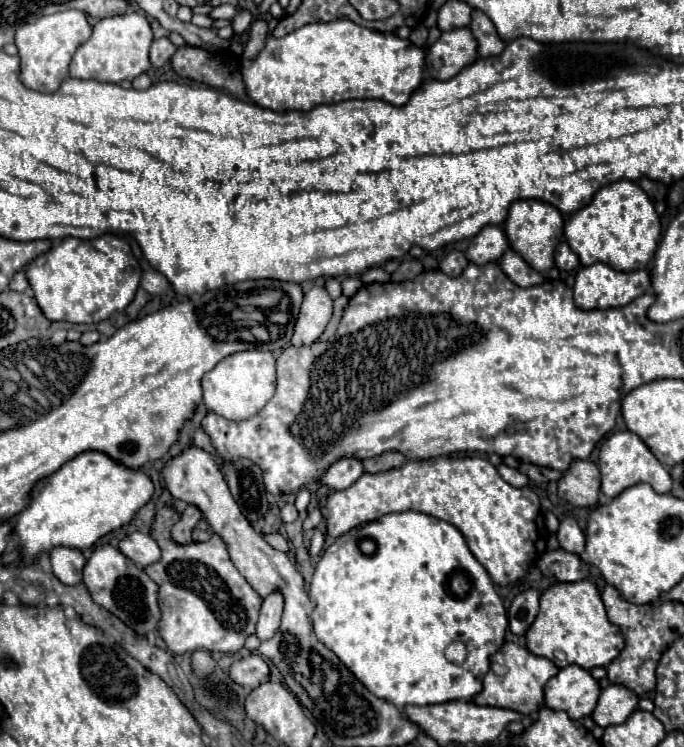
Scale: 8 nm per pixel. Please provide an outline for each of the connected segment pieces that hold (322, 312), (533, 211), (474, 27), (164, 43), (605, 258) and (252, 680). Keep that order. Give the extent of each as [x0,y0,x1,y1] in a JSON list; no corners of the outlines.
[[291,286,333,346],[503,200,563,272],[469,10,505,58],[149,36,177,68],[565,180,661,272],[229,654,269,688]]

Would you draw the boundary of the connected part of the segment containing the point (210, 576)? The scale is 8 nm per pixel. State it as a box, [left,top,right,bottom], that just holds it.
[145,508,263,654]

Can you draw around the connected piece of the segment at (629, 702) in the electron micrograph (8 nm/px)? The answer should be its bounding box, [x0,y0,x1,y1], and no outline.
[591,684,639,728]

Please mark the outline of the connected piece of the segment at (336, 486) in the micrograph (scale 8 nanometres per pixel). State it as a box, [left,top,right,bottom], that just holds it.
[323,458,363,490]

